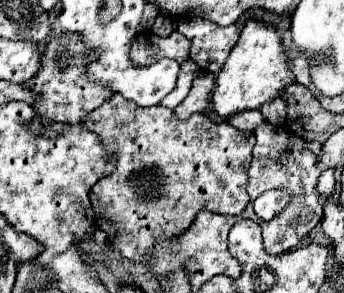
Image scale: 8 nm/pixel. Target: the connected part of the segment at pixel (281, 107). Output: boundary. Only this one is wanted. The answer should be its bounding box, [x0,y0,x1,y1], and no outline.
[260,97,286,125]

